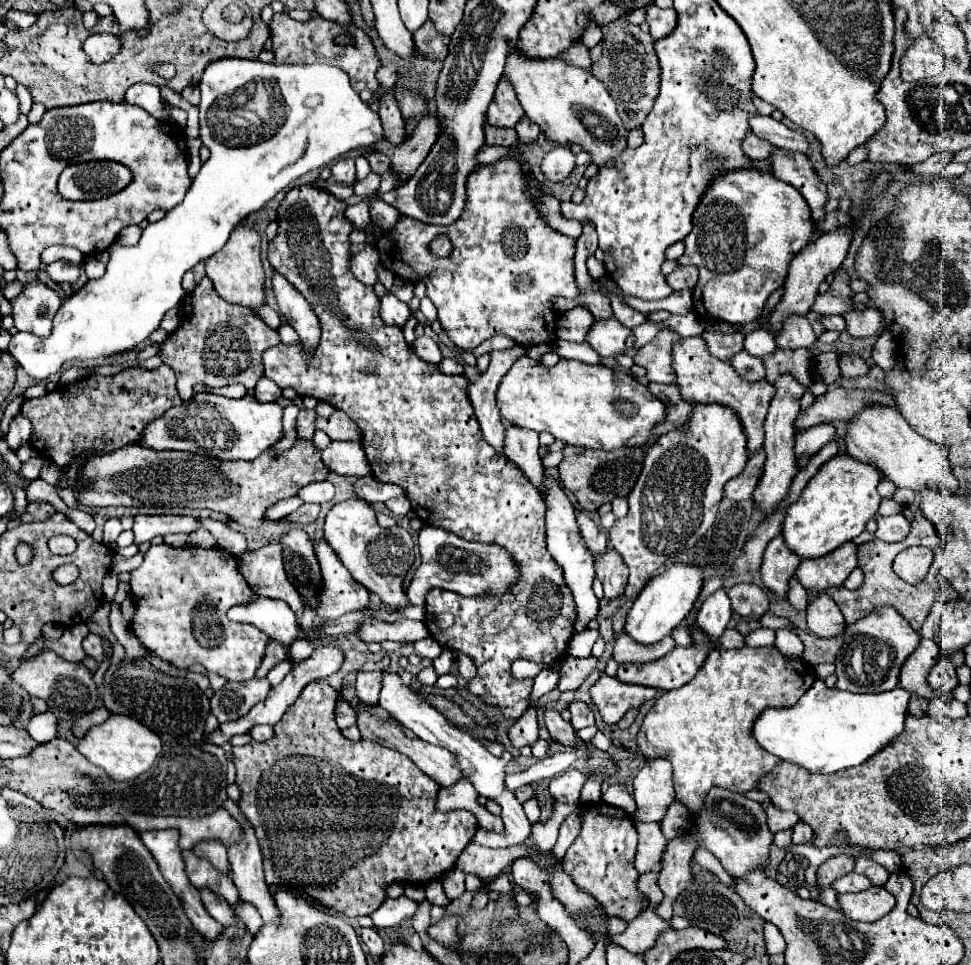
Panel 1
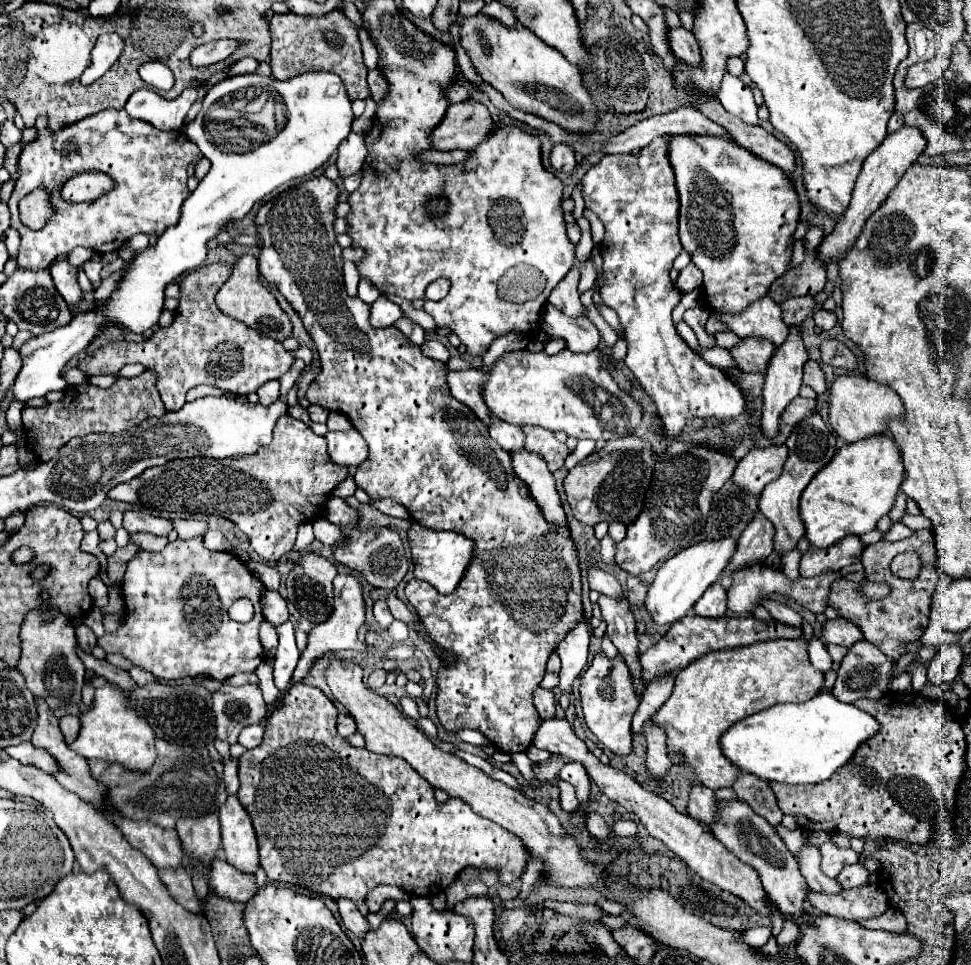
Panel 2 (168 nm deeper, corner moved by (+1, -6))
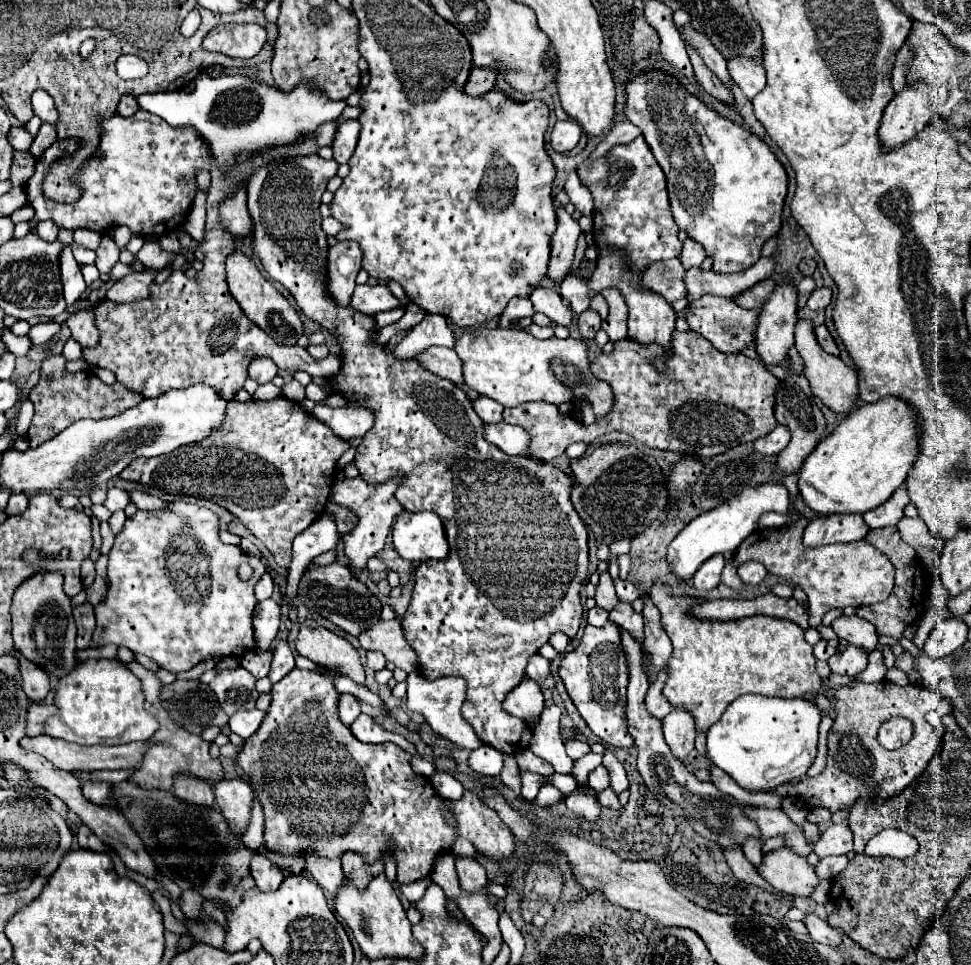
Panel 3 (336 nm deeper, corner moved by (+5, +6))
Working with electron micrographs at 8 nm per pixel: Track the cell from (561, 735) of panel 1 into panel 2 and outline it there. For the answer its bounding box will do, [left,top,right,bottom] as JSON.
[534,686,556,718]

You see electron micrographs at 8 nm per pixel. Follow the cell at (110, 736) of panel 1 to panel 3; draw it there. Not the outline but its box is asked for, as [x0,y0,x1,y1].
[46,660,160,746]

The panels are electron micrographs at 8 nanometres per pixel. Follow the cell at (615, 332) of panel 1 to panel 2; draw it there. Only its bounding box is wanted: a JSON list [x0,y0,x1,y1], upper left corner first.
[540,304,600,352]

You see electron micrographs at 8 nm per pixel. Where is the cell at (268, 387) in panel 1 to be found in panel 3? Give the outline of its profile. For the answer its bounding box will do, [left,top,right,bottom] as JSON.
[248,358,278,384]

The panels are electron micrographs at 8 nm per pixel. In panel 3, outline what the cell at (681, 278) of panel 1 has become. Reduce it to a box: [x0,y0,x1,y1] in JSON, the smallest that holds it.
[680,238,706,270]

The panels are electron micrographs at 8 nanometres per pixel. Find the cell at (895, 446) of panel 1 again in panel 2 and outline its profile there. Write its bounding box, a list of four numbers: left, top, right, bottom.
[828,374,904,442]

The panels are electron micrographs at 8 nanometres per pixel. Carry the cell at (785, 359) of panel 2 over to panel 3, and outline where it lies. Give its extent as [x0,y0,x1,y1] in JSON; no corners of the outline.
[756,284,798,368]

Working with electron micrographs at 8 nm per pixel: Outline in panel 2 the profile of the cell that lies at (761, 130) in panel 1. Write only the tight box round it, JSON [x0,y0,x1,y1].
[716,72,758,124]

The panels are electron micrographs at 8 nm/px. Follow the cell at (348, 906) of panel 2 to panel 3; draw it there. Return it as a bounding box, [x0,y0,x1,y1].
[304,856,344,896]

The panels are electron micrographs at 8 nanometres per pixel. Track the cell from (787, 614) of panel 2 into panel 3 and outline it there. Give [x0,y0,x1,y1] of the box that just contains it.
[738,562,768,586]

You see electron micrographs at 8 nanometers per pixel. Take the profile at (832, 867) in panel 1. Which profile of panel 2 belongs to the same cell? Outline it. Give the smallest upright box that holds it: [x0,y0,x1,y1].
[820,842,860,878]

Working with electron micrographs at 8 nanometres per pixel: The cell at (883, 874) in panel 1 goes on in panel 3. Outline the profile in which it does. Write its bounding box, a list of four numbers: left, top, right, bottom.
[814,856,848,892]

